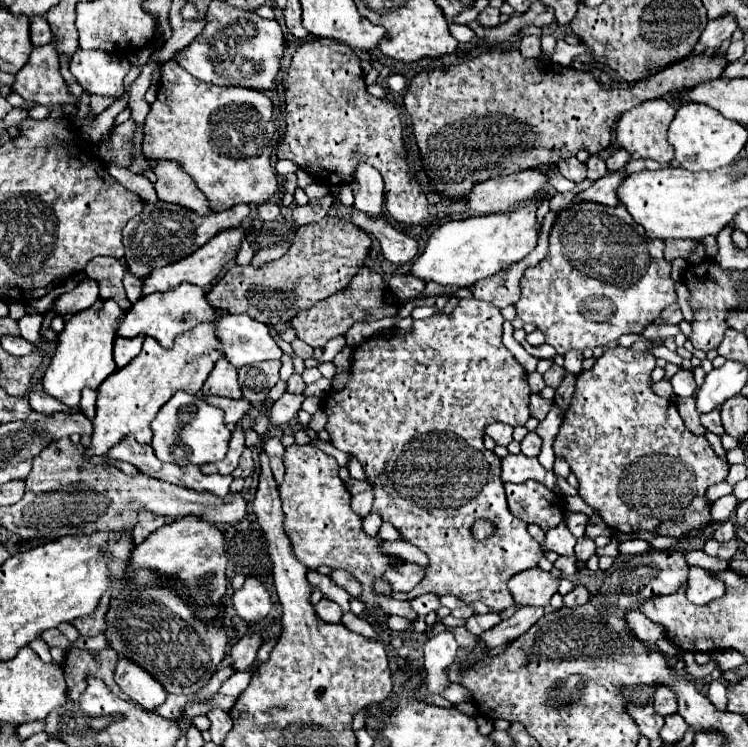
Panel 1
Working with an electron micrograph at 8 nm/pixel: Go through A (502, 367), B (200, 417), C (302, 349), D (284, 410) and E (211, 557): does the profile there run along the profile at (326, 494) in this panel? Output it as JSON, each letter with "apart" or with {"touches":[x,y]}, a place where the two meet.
{"A":{"touches":[395,590]},"B":"apart","C":"apart","D":"apart","E":"apart"}

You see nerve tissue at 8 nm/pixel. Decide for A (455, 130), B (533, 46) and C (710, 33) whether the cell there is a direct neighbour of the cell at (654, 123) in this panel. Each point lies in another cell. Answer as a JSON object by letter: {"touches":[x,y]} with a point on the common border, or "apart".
{"A":{"touches":[631,108]},"B":"apart","C":"apart"}

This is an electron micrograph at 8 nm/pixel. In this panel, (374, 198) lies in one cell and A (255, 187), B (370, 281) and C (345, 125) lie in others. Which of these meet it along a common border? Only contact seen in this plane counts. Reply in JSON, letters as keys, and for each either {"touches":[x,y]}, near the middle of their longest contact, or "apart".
{"A":"apart","B":"apart","C":{"touches":[376,171]}}

